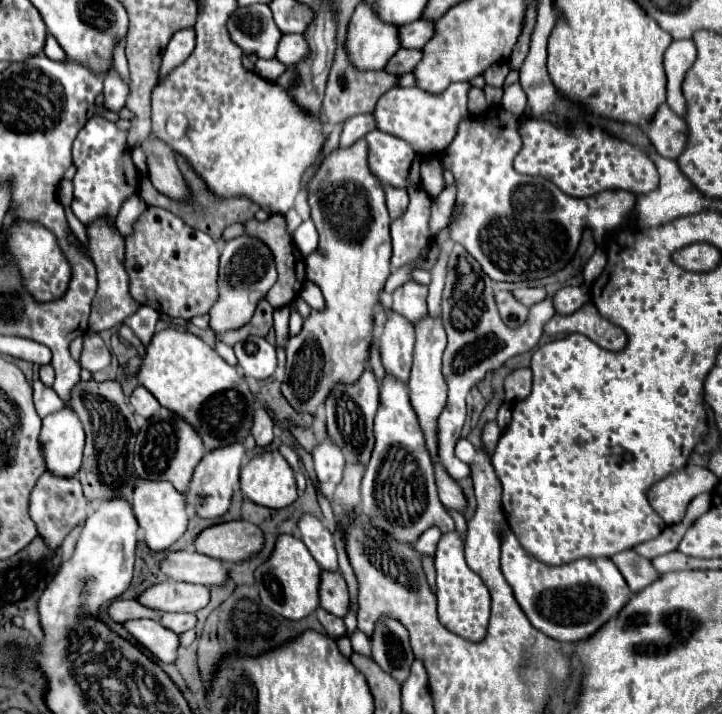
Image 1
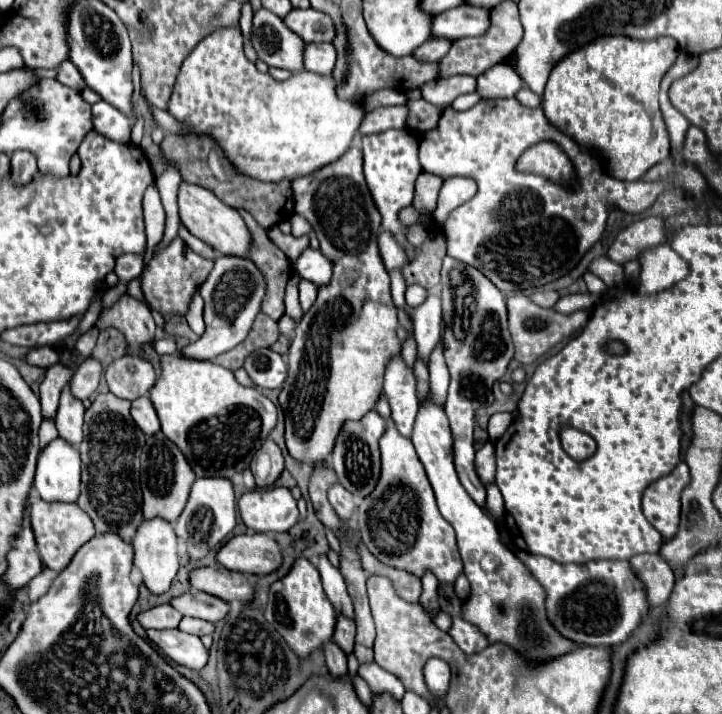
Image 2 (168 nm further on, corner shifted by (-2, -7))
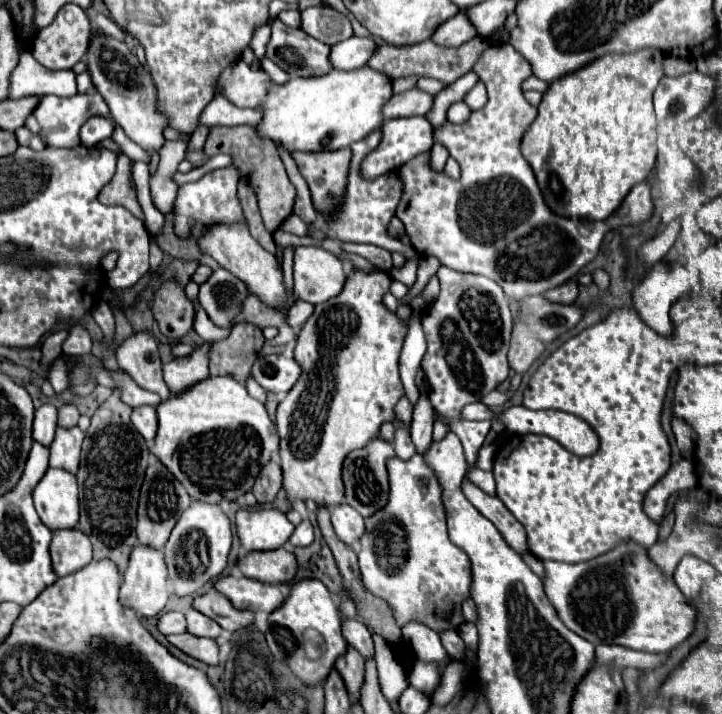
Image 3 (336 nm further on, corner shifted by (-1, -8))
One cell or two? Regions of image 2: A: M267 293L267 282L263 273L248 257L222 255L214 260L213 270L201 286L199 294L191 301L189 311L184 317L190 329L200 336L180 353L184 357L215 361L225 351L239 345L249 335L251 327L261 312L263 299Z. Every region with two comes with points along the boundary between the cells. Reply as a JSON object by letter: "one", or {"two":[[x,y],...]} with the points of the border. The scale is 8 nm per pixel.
{"A":{"two":[[199,293],[203,301],[203,322],[205,326],[205,329],[199,335]]}}

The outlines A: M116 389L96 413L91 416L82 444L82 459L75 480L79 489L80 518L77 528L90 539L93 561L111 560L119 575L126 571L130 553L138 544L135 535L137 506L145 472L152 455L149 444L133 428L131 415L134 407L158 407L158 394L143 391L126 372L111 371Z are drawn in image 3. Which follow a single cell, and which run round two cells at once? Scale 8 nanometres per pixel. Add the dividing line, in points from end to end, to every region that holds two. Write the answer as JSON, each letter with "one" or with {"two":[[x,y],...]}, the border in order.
{"A":{"two":[[116,389],[120,393],[120,398],[132,409]]}}

